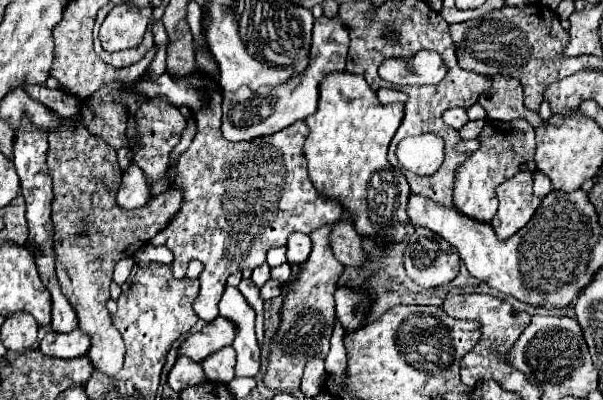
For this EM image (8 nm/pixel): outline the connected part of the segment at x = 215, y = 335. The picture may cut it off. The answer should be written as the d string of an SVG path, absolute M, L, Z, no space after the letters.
M218 316L216 320L206 324L202 332L190 334L188 340L180 348L180 354L190 356L196 362L202 362L210 354L218 352L220 348L230 346L234 338L236 338L236 324L232 324L230 320L224 320L222 316Z

